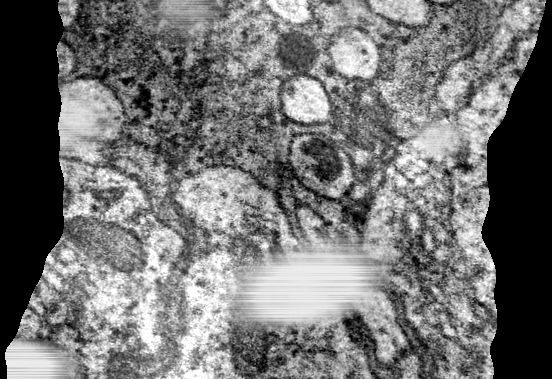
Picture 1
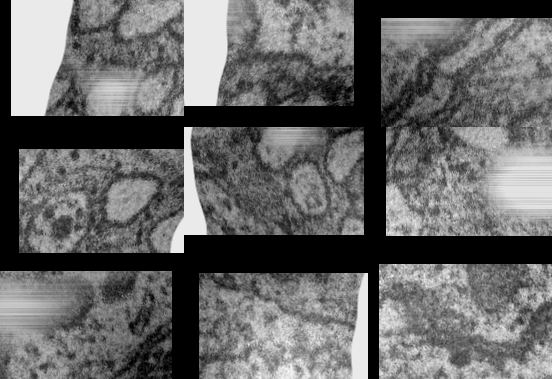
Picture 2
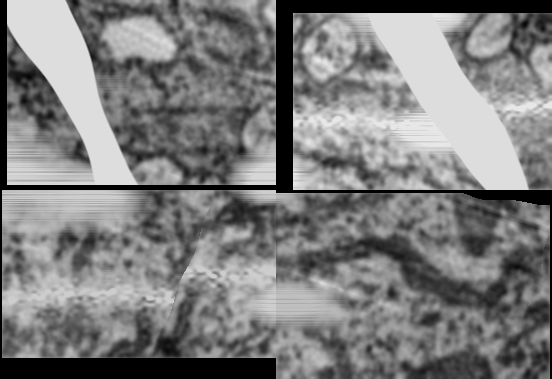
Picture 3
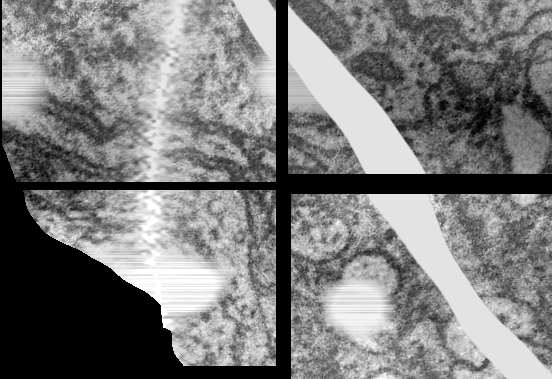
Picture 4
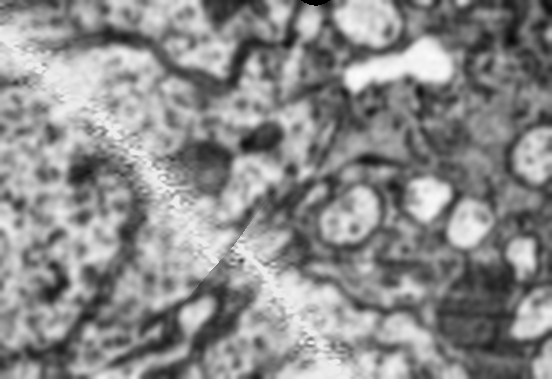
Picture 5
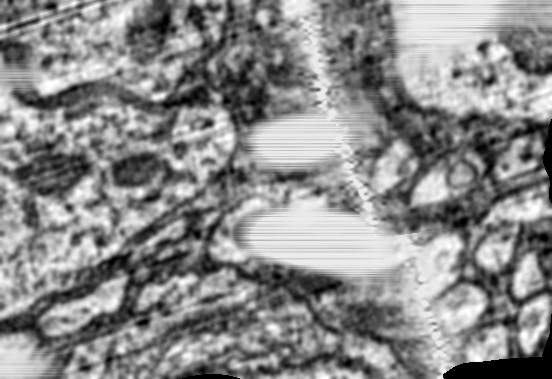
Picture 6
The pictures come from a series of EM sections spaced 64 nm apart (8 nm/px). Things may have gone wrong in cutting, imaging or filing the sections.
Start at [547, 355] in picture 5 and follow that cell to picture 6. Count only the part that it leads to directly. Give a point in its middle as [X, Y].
[488, 349]

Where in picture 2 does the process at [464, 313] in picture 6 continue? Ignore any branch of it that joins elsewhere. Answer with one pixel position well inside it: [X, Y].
[275, 150]

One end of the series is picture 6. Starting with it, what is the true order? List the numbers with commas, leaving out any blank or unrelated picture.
6, 1, 2, 4, 3, 5

